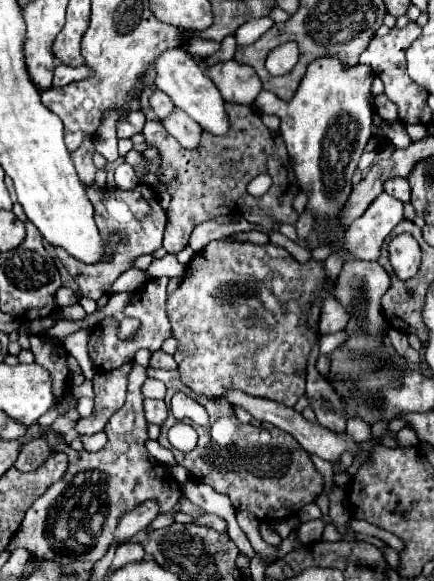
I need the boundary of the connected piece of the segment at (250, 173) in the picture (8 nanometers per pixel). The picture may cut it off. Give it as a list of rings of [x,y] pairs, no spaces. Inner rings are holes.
[[[226,103],[226,111],[230,117],[230,131],[222,137],[202,133],[200,147],[184,149],[178,145],[174,137],[166,133],[162,123],[148,121],[144,125],[144,137],[148,147],[158,147],[162,153],[162,163],[156,175],[162,183],[168,185],[168,193],[172,195],[168,205],[168,223],[164,231],[164,247],[168,253],[178,253],[188,245],[188,237],[198,223],[212,219],[214,215],[226,213],[226,201],[232,201],[238,211],[242,211],[244,219],[254,223],[260,229],[268,229],[270,237],[282,235],[272,229],[270,215],[276,219],[298,219],[292,203],[298,195],[298,183],[290,167],[290,157],[286,151],[286,143],[278,131],[270,131],[256,109]],[[258,173],[268,173],[272,177],[272,187],[256,201],[246,191],[246,185],[258,177]]]

